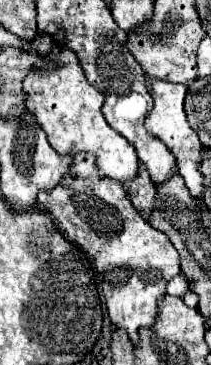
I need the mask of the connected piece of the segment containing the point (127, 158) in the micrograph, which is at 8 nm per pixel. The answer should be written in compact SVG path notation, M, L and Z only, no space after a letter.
M55 43L49 57L57 61L57 69L29 73L23 81L23 89L27 93L27 109L35 115L37 123L47 133L51 147L61 155L73 151L95 155L97 171L101 177L109 177L121 185L133 181L139 171L139 159L133 145L107 125L101 113L105 95L89 85L85 71L81 69L79 59L71 49Z

